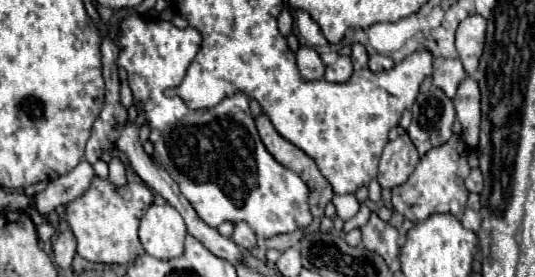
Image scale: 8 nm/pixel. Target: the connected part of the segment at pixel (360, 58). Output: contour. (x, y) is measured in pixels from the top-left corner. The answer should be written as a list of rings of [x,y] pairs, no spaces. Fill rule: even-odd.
[[[353,44],[353,46],[351,46],[351,58],[353,58],[355,70],[365,68],[365,66],[367,66],[367,60],[369,60],[365,46],[363,46],[363,44]]]

